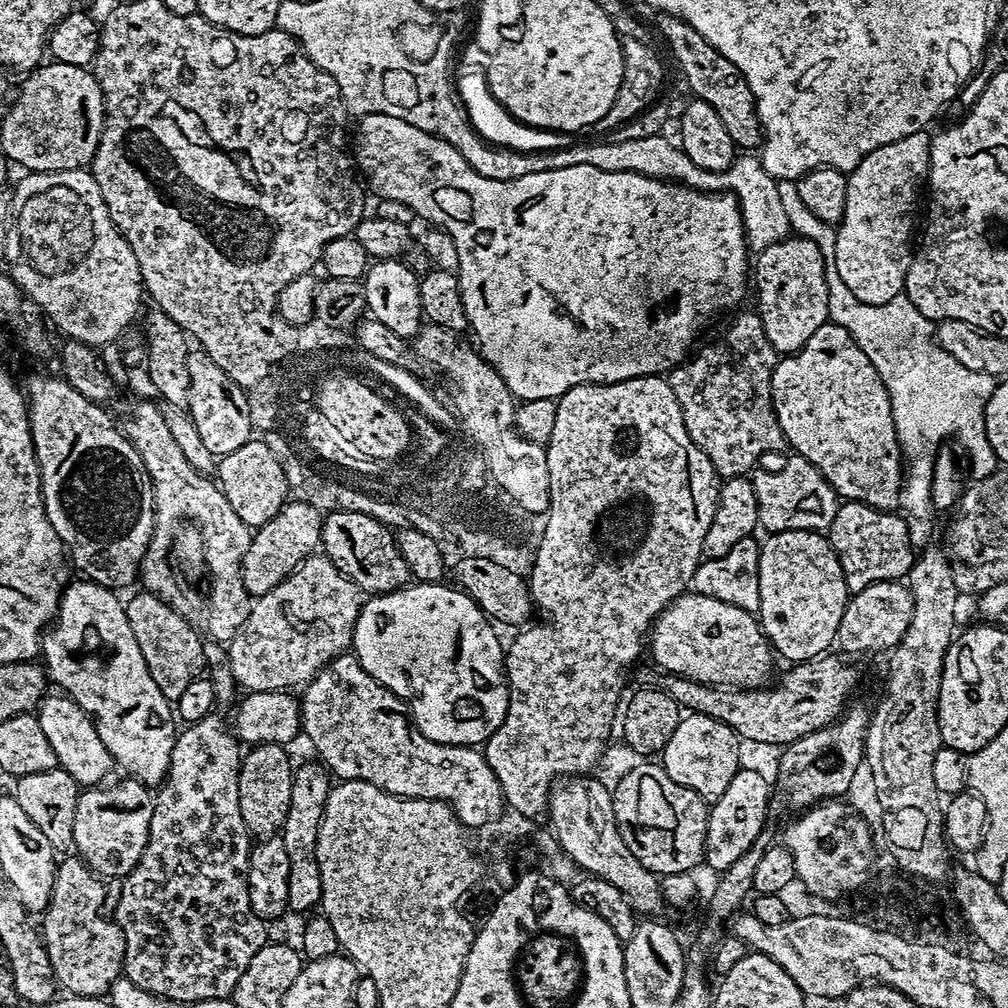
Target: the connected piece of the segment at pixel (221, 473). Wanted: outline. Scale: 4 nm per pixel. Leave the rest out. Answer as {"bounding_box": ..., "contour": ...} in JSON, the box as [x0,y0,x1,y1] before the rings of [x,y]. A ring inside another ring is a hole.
{"bounding_box":[214,438,290,530],"contour":[[[264,438],[247,440],[238,446],[238,450],[219,457],[214,476],[226,494],[226,500],[230,506],[234,506],[234,514],[238,514],[238,518],[242,518],[242,522],[246,522],[246,526],[253,530],[270,522],[274,514],[278,514],[278,510],[282,510],[282,506],[290,499],[286,474],[282,472]]]}

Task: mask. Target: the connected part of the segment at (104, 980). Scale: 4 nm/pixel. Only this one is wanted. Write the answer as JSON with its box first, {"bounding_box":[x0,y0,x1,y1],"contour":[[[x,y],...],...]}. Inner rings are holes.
{"bounding_box":[42,859,124,997],"contour":[[[61,859],[56,866],[54,890],[48,903],[48,909],[42,914],[44,928],[42,939],[48,950],[52,974],[57,985],[65,993],[73,996],[107,997],[112,990],[112,984],[121,979],[124,970],[124,935],[115,919],[104,917],[104,884],[105,881],[97,876],[83,860]]]}

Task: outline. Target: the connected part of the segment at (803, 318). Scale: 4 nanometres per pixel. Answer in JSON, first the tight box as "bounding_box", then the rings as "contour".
{"bounding_box":[754,234,829,354],"contour":[[[795,234],[782,242],[774,242],[774,246],[766,246],[755,257],[754,288],[760,291],[758,311],[762,330],[766,330],[766,338],[770,338],[770,346],[778,354],[795,354],[814,330],[829,323],[825,259],[817,244]]]}

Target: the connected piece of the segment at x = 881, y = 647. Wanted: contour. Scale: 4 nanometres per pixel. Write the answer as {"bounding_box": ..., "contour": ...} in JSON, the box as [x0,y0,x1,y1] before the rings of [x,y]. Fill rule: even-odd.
{"bounding_box":[836,580,914,653],"contour":[[[883,580],[866,586],[866,590],[851,593],[836,635],[836,644],[841,648],[839,651],[887,653],[896,647],[902,634],[906,634],[906,626],[910,626],[910,614],[914,614],[914,602],[907,583]]]}

